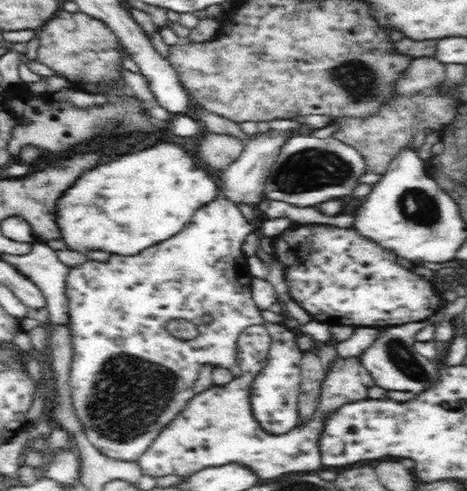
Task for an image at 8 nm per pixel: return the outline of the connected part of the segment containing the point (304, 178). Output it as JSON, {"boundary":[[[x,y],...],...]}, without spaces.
{"boundary":[[[304,135],[290,137],[273,165],[263,191],[264,199],[283,201],[297,207],[313,207],[333,197],[351,195],[359,185],[359,177],[367,175],[367,161],[355,146],[332,135],[319,139]]]}

